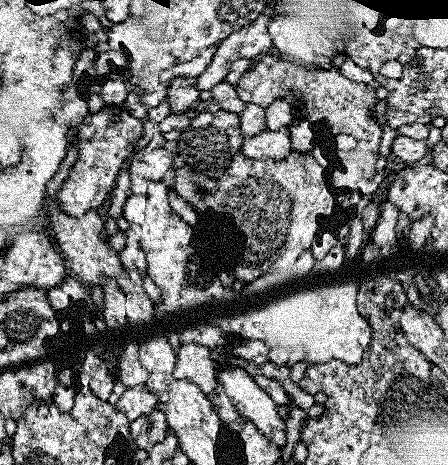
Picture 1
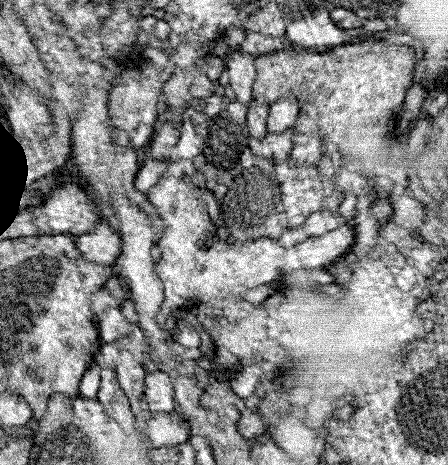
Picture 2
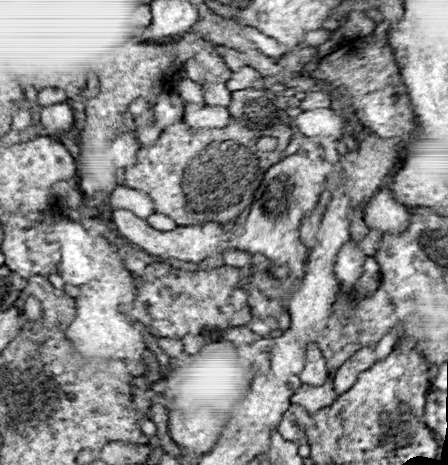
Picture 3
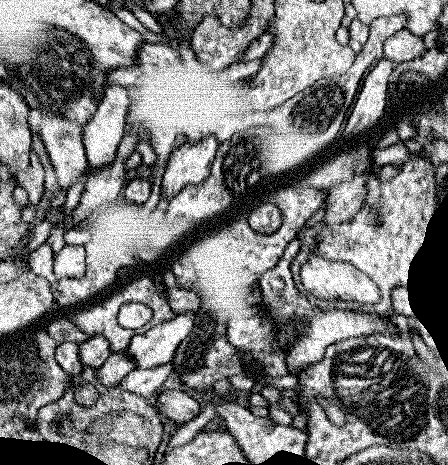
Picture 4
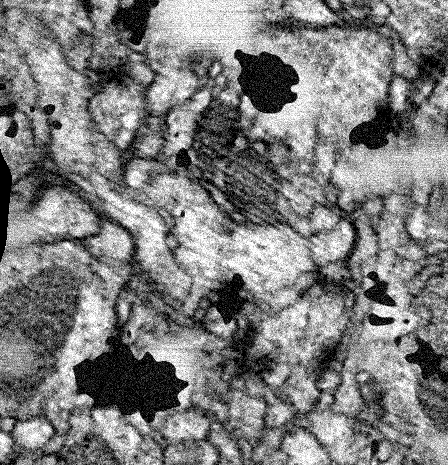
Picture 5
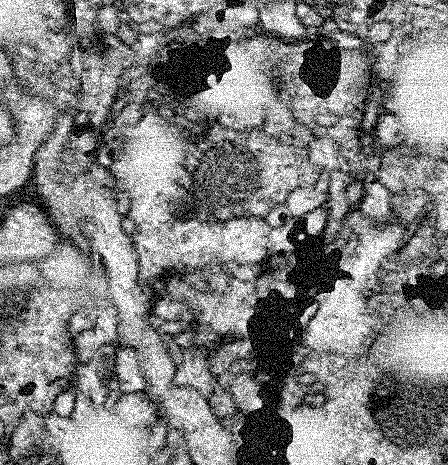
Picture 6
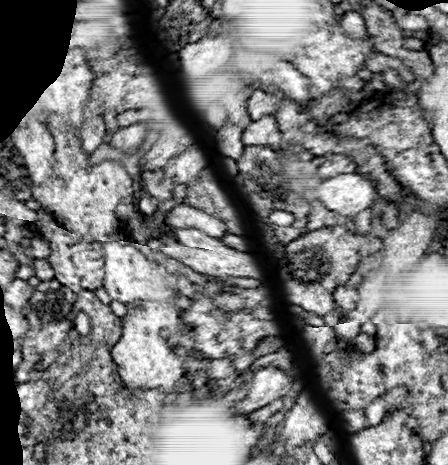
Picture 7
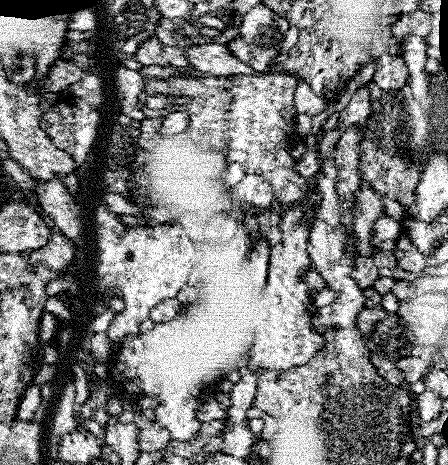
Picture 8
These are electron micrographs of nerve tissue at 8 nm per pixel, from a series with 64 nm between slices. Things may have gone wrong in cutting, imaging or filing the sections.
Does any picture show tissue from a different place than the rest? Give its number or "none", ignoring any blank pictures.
4

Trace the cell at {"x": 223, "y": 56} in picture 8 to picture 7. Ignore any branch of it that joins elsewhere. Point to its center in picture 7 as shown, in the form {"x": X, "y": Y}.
{"x": 203, "y": 59}

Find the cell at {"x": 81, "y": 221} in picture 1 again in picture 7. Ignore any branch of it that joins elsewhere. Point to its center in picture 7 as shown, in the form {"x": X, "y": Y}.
{"x": 404, "y": 246}

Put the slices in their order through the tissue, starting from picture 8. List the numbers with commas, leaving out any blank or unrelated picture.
8, 5, 2, 6, 1, 3, 7

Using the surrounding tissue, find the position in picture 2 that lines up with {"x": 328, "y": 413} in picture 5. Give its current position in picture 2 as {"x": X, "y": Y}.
{"x": 300, "y": 427}

